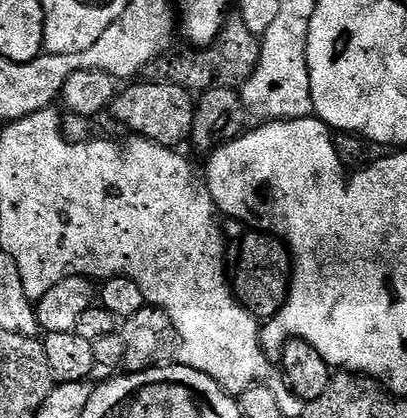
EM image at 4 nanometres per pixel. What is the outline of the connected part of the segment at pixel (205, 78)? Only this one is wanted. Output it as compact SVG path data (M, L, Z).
M230 17L225 20L213 43L201 49L187 50L183 55L171 54L170 63L166 63L165 58L149 63L144 72L145 78L150 81L175 83L185 87L191 93L201 93L217 87L238 89L248 81L248 77L252 77L252 73L258 68L262 45L259 36L253 35L242 19Z

